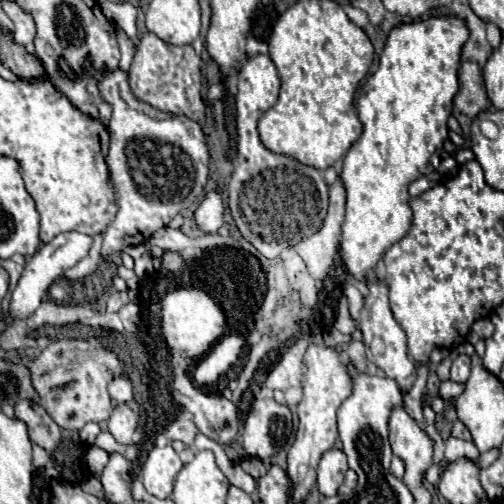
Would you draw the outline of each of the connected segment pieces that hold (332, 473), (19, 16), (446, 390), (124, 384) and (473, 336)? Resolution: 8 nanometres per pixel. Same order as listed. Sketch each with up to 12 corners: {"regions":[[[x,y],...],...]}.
{"regions":[[[338,448],[322,454],[318,490],[334,496],[348,470],[346,454]],[[2,2],[14,40],[34,54],[36,26],[16,2]],[[454,380],[440,384],[440,398],[452,400],[464,392],[464,384]],[[128,378],[114,380],[108,392],[116,402],[134,398]],[[476,320],[468,334],[468,342],[476,344],[492,336],[490,320]]]}

